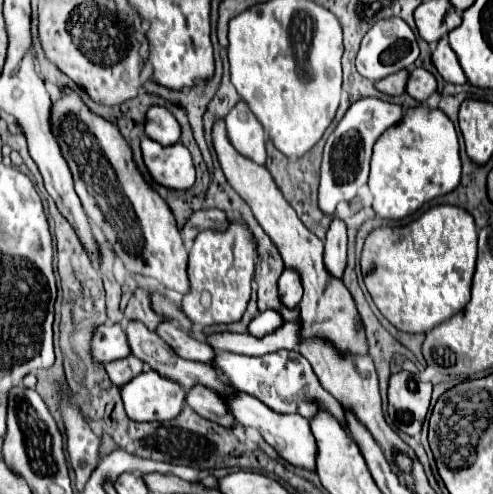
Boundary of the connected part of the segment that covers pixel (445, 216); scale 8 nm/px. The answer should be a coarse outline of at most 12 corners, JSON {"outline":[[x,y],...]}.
{"outline":[[432,206],[374,230],[364,284],[402,332],[470,300],[474,218]]}

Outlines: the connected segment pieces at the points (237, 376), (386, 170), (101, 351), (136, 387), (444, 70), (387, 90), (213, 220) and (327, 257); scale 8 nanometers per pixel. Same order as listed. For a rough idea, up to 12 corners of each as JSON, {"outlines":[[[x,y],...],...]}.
{"outlines":[[[218,352],[226,384],[280,414],[312,418],[342,404],[300,352]],[[408,108],[374,144],[376,216],[402,220],[460,184],[442,110]],[[122,326],[94,328],[90,348],[98,364],[130,354]],[[146,370],[120,386],[136,422],[176,418],[186,392]],[[446,38],[434,46],[432,64],[446,82],[464,84],[464,70]],[[408,72],[378,80],[376,90],[388,96],[404,94]],[[218,208],[196,210],[182,226],[186,242],[200,230],[226,224],[226,212]],[[334,218],[324,240],[324,264],[342,278],[346,224]]]}

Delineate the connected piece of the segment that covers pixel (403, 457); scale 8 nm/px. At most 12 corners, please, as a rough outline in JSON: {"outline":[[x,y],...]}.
{"outline":[[394,450],[394,466],[412,472],[412,458]]}

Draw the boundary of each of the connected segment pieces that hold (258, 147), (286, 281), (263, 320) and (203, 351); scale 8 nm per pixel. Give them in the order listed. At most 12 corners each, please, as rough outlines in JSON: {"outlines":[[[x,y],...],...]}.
{"outlines":[[[244,102],[226,116],[236,152],[264,166],[264,130]],[[284,270],[278,296],[286,308],[296,308],[302,298],[296,272]],[[272,310],[260,312],[250,324],[248,334],[266,336],[282,322]],[[172,322],[156,334],[186,360],[208,362],[214,350]]]}

